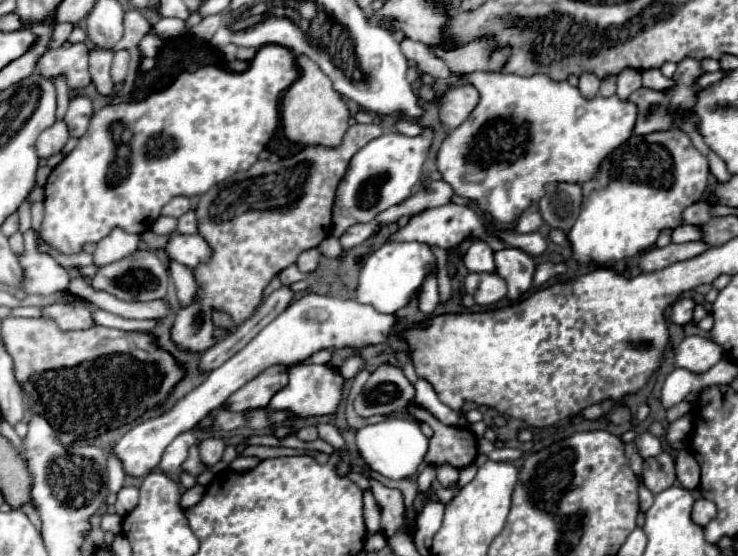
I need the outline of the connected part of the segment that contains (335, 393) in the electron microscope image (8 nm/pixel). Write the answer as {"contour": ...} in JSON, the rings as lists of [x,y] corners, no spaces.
{"contour":[[[299,365],[289,369],[289,385],[279,391],[267,409],[291,409],[295,415],[327,415],[335,413],[341,401],[343,377],[327,365]]]}

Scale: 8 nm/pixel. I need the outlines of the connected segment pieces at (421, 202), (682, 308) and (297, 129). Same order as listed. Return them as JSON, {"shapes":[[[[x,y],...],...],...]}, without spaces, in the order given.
{"shapes":[[[[431,181],[427,189],[417,191],[403,205],[391,207],[385,213],[381,213],[379,221],[383,221],[387,225],[387,223],[397,221],[403,215],[415,215],[417,211],[423,211],[427,207],[441,207],[441,205],[449,203],[453,195],[455,195],[455,191],[453,191],[453,187],[449,187],[449,183],[445,183],[445,181]]],[[[683,297],[679,301],[673,303],[671,307],[671,319],[677,323],[677,325],[687,325],[693,321],[693,309],[695,309],[695,301],[689,299],[689,297]]],[[[297,55],[297,65],[301,69],[299,79],[285,91],[283,95],[283,133],[289,141],[299,145],[325,145],[325,147],[339,147],[345,131],[349,129],[349,109],[343,97],[333,89],[331,79],[313,63],[311,59]]]]}

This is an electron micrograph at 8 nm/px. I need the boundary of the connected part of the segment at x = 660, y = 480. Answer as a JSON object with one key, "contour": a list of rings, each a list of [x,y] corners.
{"contour":[[[661,453],[657,457],[643,461],[643,481],[651,493],[663,491],[665,487],[675,485],[675,461],[669,453]]]}

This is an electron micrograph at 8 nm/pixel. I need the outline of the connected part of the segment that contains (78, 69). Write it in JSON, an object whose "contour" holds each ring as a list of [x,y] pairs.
{"contour":[[[75,43],[69,49],[49,49],[37,63],[43,77],[51,79],[55,75],[65,75],[69,89],[81,89],[91,83],[87,71],[87,55],[89,49],[85,43]]]}

